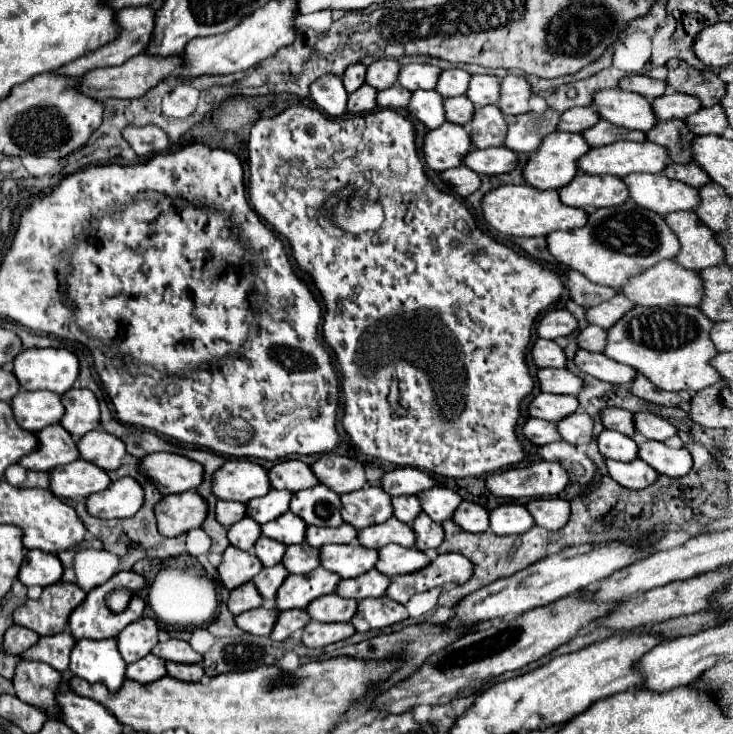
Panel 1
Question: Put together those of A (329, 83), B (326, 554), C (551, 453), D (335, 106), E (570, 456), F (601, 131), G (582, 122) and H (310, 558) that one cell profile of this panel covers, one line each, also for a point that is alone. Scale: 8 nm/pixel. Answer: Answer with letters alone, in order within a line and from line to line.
A D
B
C E
F
G
H

